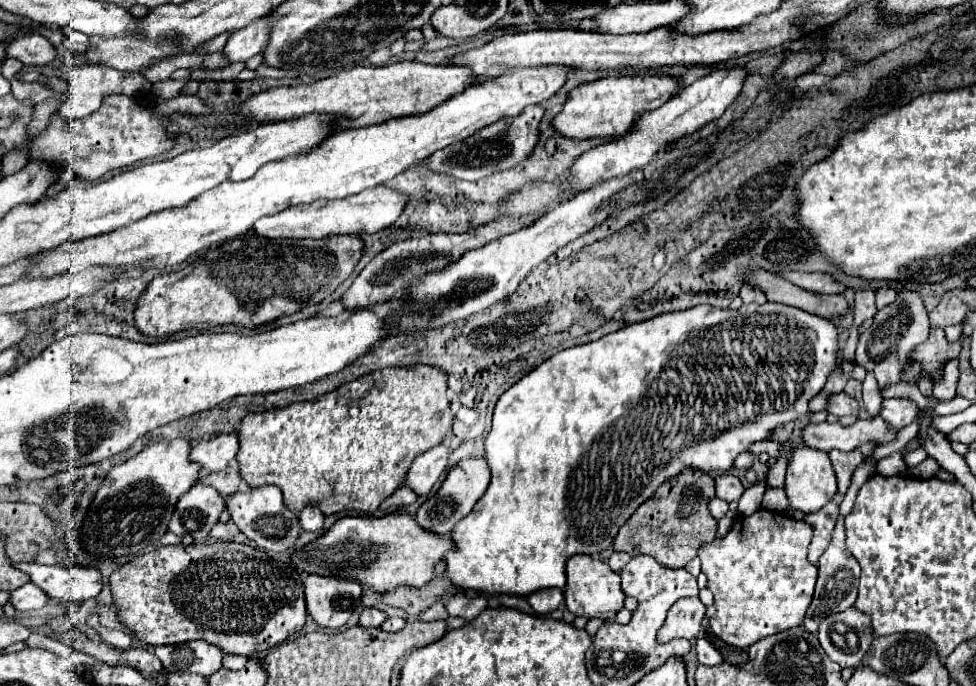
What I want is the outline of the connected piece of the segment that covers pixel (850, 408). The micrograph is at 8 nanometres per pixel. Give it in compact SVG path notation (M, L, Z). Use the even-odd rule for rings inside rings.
M831 393L827 397L827 411L843 417L843 415L855 415L857 413L857 401L853 397L849 397L847 393Z

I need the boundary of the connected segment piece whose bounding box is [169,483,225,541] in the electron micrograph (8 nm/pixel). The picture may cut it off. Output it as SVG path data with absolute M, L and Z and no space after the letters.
M195 483L177 503L175 507L175 513L169 521L169 531L173 531L175 535L185 535L189 533L183 525L183 519L187 515L193 515L193 513L199 513L203 517L203 525L191 533L191 537L195 541L203 541L207 539L209 531L213 529L213 525L217 523L221 511L225 509L225 501L223 497L213 489L213 487L207 487L203 483Z

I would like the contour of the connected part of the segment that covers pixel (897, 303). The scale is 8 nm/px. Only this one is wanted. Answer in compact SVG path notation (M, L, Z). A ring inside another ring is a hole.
M903 291L891 305L877 311L877 315L873 317L873 325L859 335L855 353L857 365L865 367L867 371L873 371L879 381L879 387L885 387L889 383L899 383L901 371L907 363L907 353L915 345L923 343L927 335L929 335L929 317L921 295L917 291Z

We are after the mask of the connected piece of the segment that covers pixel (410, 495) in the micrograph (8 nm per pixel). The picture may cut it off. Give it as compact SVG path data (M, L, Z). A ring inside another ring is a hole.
M399 487L383 505L383 509L389 509L389 507L403 507L403 505L411 505L419 499L419 495L415 495L415 491L411 491L409 487Z

